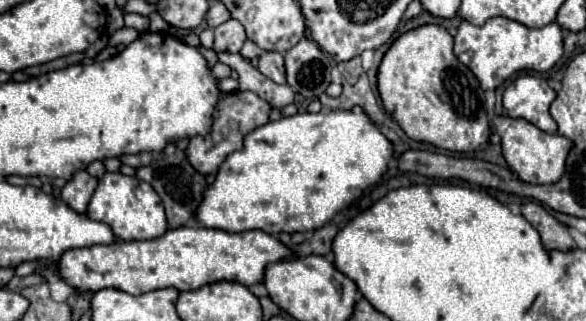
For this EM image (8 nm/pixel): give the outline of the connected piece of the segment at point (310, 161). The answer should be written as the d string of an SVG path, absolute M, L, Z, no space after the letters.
M360 105L328 113L296 113L280 121L270 121L244 137L244 149L230 153L222 163L216 181L204 191L204 201L196 213L196 225L230 233L262 229L270 235L280 231L296 233L320 229L330 223L338 211L346 209L368 187L380 181L388 171L392 153L392 143Z

